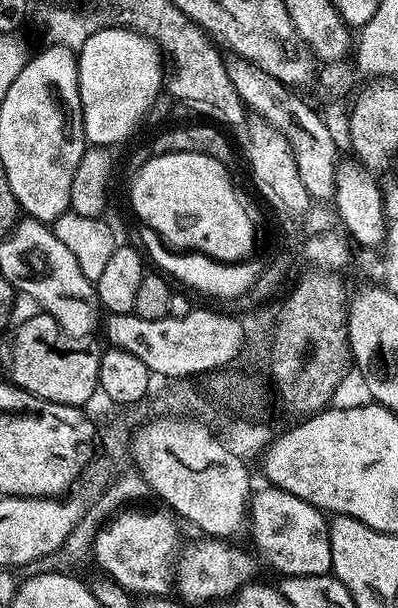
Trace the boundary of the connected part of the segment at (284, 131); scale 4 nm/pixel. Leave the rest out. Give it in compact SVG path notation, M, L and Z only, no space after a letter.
M231 56L226 59L226 63L229 78L233 80L233 86L237 88L237 94L241 96L244 107L259 117L256 119L262 120L266 125L279 130L281 136L285 136L293 152L301 184L305 184L305 192L309 192L315 200L334 199L341 157L339 158L339 146L335 143L326 120L318 114L320 111L314 105L311 107L301 95L295 94L299 92L286 86L281 80L269 76L249 60Z

